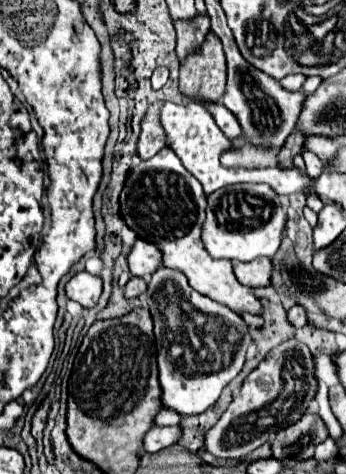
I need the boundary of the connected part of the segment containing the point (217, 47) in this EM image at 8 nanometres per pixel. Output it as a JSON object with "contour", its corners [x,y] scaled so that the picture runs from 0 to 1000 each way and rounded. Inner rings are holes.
{"contour":[[[607,68],[584,105],[520,131],[520,194],[566,215],[636,215],[653,181],[642,89]]]}

